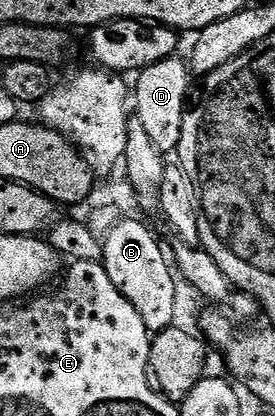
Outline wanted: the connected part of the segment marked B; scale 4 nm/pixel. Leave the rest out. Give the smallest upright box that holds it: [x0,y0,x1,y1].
[101,219,179,335]

